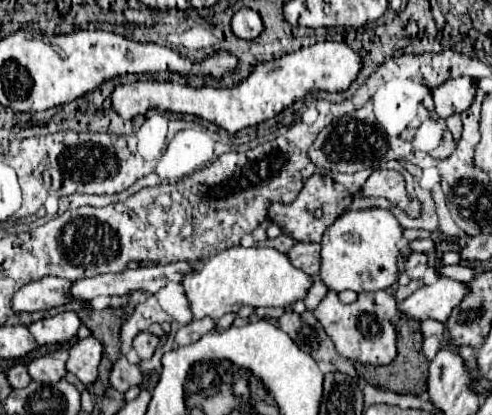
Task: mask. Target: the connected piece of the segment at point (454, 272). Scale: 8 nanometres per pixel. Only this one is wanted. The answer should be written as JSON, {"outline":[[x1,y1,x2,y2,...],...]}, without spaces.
{"outline":[[448,266,448,268,442,268,442,272,444,272,448,278,460,280,460,282,468,282,470,278,476,276,474,268,468,268,468,266]]}

